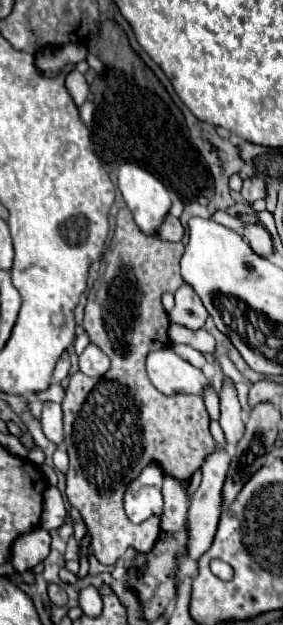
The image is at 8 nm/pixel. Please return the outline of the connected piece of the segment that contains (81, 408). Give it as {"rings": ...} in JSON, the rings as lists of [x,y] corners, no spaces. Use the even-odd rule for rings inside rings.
{"rings":[[[121,208],[117,212],[117,226],[115,226],[115,234],[111,238],[111,244],[107,248],[107,252],[103,254],[103,264],[99,268],[99,278],[95,280],[93,288],[89,290],[89,296],[87,296],[87,306],[85,306],[85,320],[83,320],[83,328],[85,332],[89,334],[89,340],[91,344],[99,346],[103,352],[107,352],[107,356],[111,358],[111,370],[103,376],[103,378],[91,378],[87,374],[81,374],[81,372],[75,372],[69,380],[69,386],[65,390],[65,398],[61,402],[63,406],[63,420],[65,420],[65,446],[67,446],[67,452],[69,452],[69,470],[67,470],[67,498],[71,502],[71,506],[75,506],[85,524],[87,524],[87,532],[89,536],[93,538],[91,542],[91,552],[97,556],[97,560],[101,564],[107,564],[107,566],[113,566],[125,552],[127,546],[133,546],[137,552],[149,552],[155,542],[157,542],[157,536],[161,532],[160,518],[151,517],[147,519],[143,524],[133,524],[127,516],[125,516],[125,510],[123,506],[123,492],[127,488],[127,482],[131,482],[135,476],[139,476],[139,472],[147,466],[147,462],[159,462],[159,466],[165,470],[165,474],[169,476],[175,476],[179,480],[189,480],[191,474],[201,466],[201,462],[205,462],[205,458],[209,454],[213,454],[213,450],[217,448],[215,446],[215,440],[209,432],[209,414],[205,410],[205,404],[203,404],[203,398],[201,396],[191,396],[191,394],[177,394],[177,396],[167,396],[167,394],[161,394],[149,380],[147,372],[145,372],[145,358],[149,352],[153,352],[153,346],[155,350],[161,350],[161,348],[167,348],[169,346],[169,316],[161,304],[161,296],[165,292],[171,292],[171,290],[177,290],[181,284],[183,284],[183,278],[181,278],[181,254],[185,252],[185,244],[171,244],[167,240],[161,240],[161,238],[147,238],[145,234],[141,234],[141,230],[135,226],[131,214],[127,208]]]}

